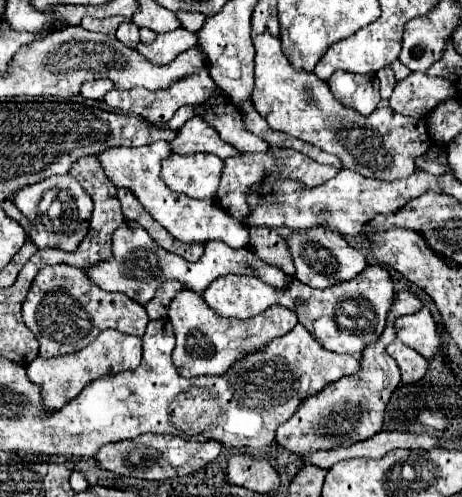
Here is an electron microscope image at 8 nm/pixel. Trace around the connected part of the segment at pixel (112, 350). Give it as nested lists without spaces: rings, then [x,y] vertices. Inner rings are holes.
[[[117,330],[101,332],[87,348],[65,354],[65,356],[53,356],[53,358],[37,358],[27,366],[29,378],[41,386],[43,392],[43,404],[49,410],[61,408],[65,402],[75,398],[91,380],[105,376],[105,374],[117,374],[125,370],[135,370],[141,362],[141,338],[131,334],[121,334]]]

